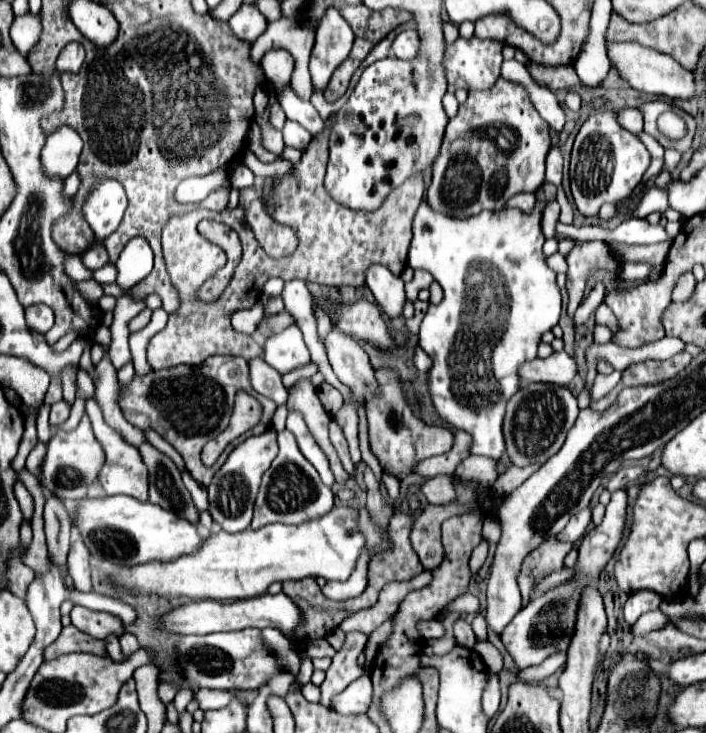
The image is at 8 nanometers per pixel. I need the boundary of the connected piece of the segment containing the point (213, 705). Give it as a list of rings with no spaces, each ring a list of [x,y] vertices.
[[[199,690],[195,694],[195,698],[199,703],[199,708],[203,711],[223,708],[223,706],[231,704],[231,700],[233,700],[230,691],[222,690]]]

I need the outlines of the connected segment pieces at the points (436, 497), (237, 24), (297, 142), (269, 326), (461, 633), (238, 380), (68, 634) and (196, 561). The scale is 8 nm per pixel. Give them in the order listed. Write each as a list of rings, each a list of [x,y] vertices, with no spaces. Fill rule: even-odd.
[[[437,476],[433,480],[427,480],[427,482],[419,484],[419,488],[431,504],[443,504],[449,498],[449,494],[455,496],[455,490],[453,490],[451,482],[453,482],[453,478],[449,478],[449,476]]]
[[[241,6],[231,18],[229,18],[229,28],[233,34],[237,34],[237,38],[245,40],[245,42],[253,42],[259,34],[265,32],[265,18],[259,14],[259,10],[255,6]]]
[[[287,120],[285,126],[283,126],[283,138],[285,138],[285,146],[291,146],[291,148],[299,148],[303,150],[309,142],[311,142],[311,134],[297,122],[291,122]]]
[[[281,312],[281,314],[275,314],[271,318],[263,318],[263,322],[259,324],[257,330],[267,338],[267,336],[271,336],[271,334],[287,328],[289,324],[293,324],[293,318],[287,312]]]
[[[465,620],[455,622],[455,640],[457,640],[457,646],[465,646],[469,650],[475,646],[475,634]]]
[[[211,356],[207,358],[203,364],[199,366],[175,366],[175,368],[167,368],[167,370],[157,370],[151,372],[143,378],[135,376],[131,386],[119,396],[119,406],[125,414],[125,418],[137,426],[137,428],[153,428],[155,432],[159,432],[167,442],[171,442],[175,446],[175,450],[183,456],[187,470],[191,472],[191,476],[201,484],[201,486],[209,486],[213,474],[221,468],[225,458],[219,458],[217,464],[213,466],[205,466],[201,462],[201,450],[203,446],[213,440],[217,434],[221,434],[227,426],[229,426],[229,418],[231,418],[231,410],[233,410],[233,400],[235,394],[243,390],[243,392],[253,392],[251,384],[249,384],[249,368],[247,368],[247,360],[239,358],[239,356]]]
[[[67,626],[61,630],[59,638],[47,646],[45,650],[45,660],[53,660],[61,654],[69,654],[69,652],[87,652],[87,634],[79,632],[75,626]]]
[[[335,506],[323,518],[303,522],[299,526],[269,524],[259,530],[243,530],[229,534],[225,530],[211,534],[203,548],[191,556],[183,556],[175,562],[149,562],[133,568],[121,568],[115,576],[117,584],[143,592],[155,592],[163,596],[189,596],[189,598],[253,598],[273,582],[303,580],[323,576],[325,580],[345,582],[357,566],[357,558],[365,548],[365,536],[357,522],[357,510],[349,506]]]

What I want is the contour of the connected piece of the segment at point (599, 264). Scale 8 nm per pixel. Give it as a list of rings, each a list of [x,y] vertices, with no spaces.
[[[581,242],[581,244],[575,244],[565,260],[569,264],[569,270],[567,270],[567,294],[569,294],[567,314],[573,318],[577,306],[583,300],[589,272],[593,268],[617,270],[617,262],[609,254],[609,246],[605,242]]]

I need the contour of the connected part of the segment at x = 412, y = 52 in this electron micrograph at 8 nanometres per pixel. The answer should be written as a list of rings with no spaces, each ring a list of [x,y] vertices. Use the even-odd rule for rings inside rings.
[[[403,30],[395,36],[393,46],[391,46],[393,56],[401,60],[413,60],[419,52],[419,34],[417,30]]]

